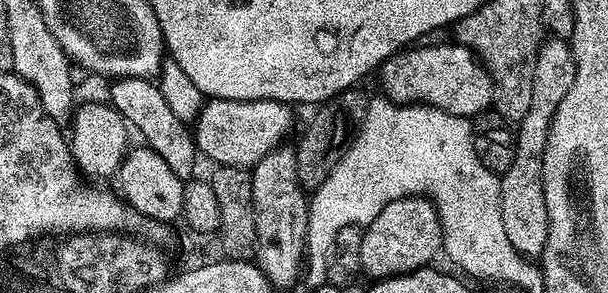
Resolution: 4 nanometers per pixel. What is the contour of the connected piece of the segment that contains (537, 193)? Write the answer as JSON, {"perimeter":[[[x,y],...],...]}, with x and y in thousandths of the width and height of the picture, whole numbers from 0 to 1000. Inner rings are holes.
{"perimeter":[[[906,123],[903,137],[893,137],[887,150],[882,242],[875,270],[875,365],[868,365],[868,392],[850,416],[849,529],[842,543],[842,570],[836,570],[836,584],[822,604],[822,720],[829,734],[829,788],[836,799],[842,843],[863,884],[890,881],[895,829],[901,816],[891,532],[914,365],[921,365],[921,338],[928,338],[928,324],[934,317],[934,297],[941,290],[944,266],[944,177],[938,171],[936,150],[914,123]]]}

